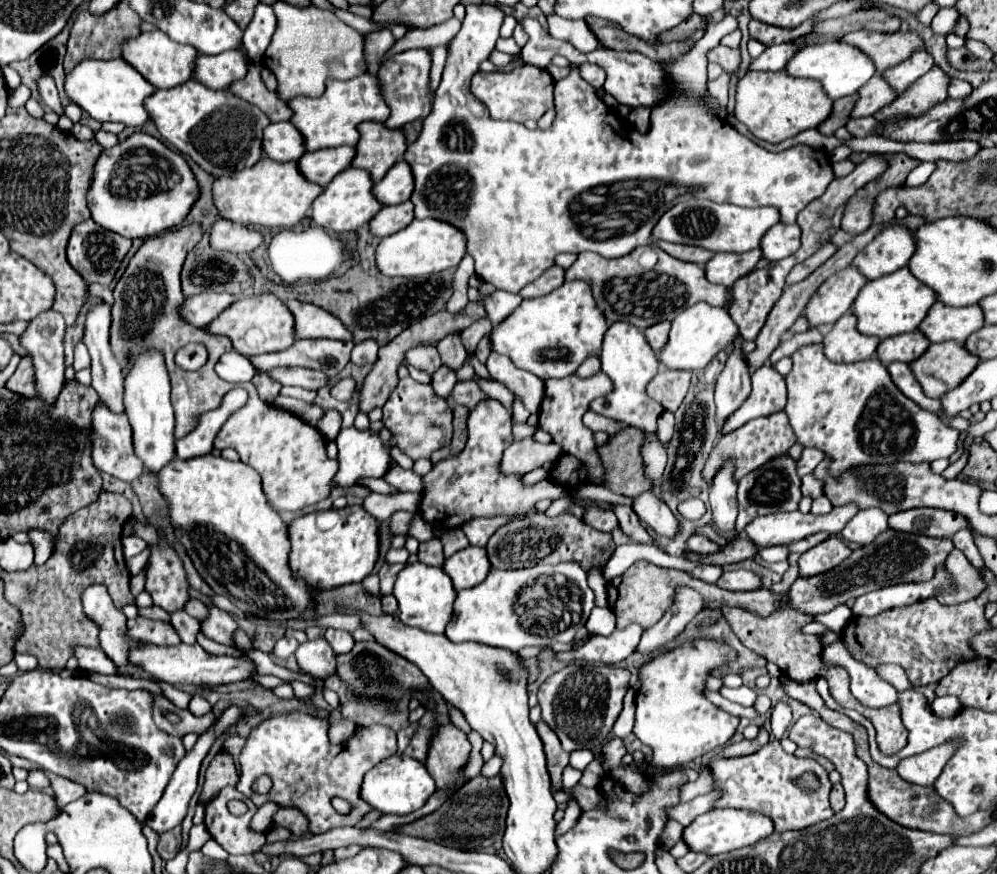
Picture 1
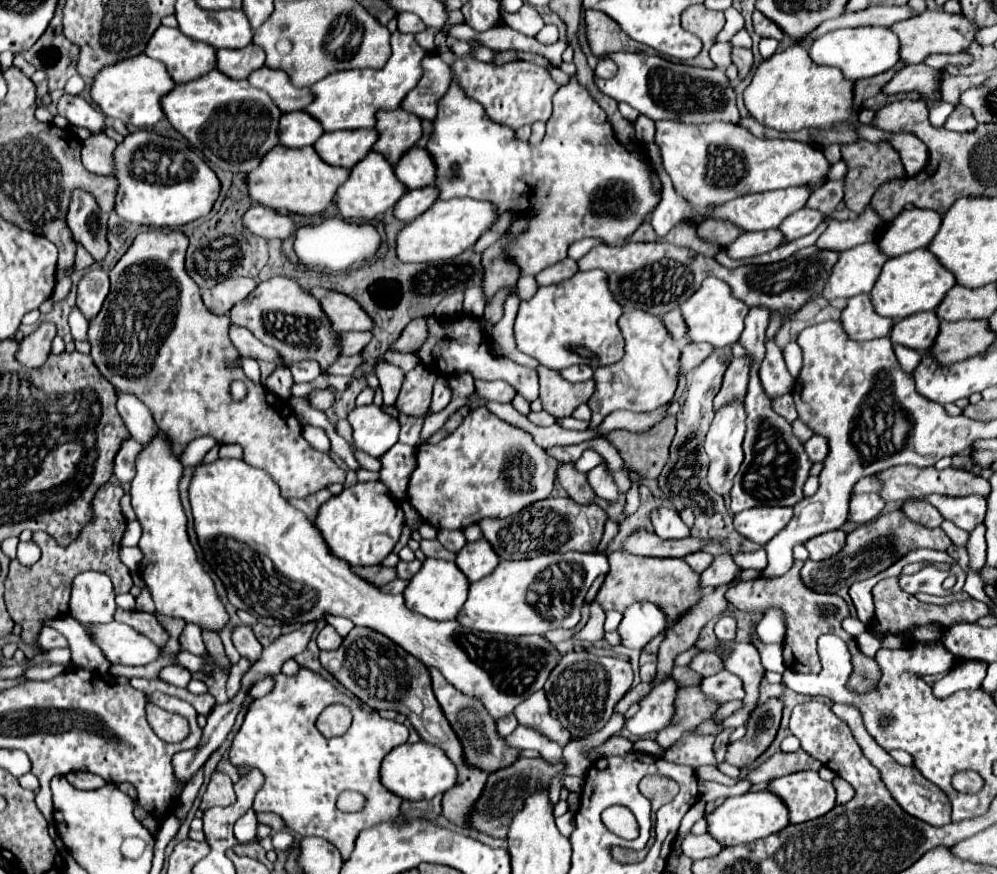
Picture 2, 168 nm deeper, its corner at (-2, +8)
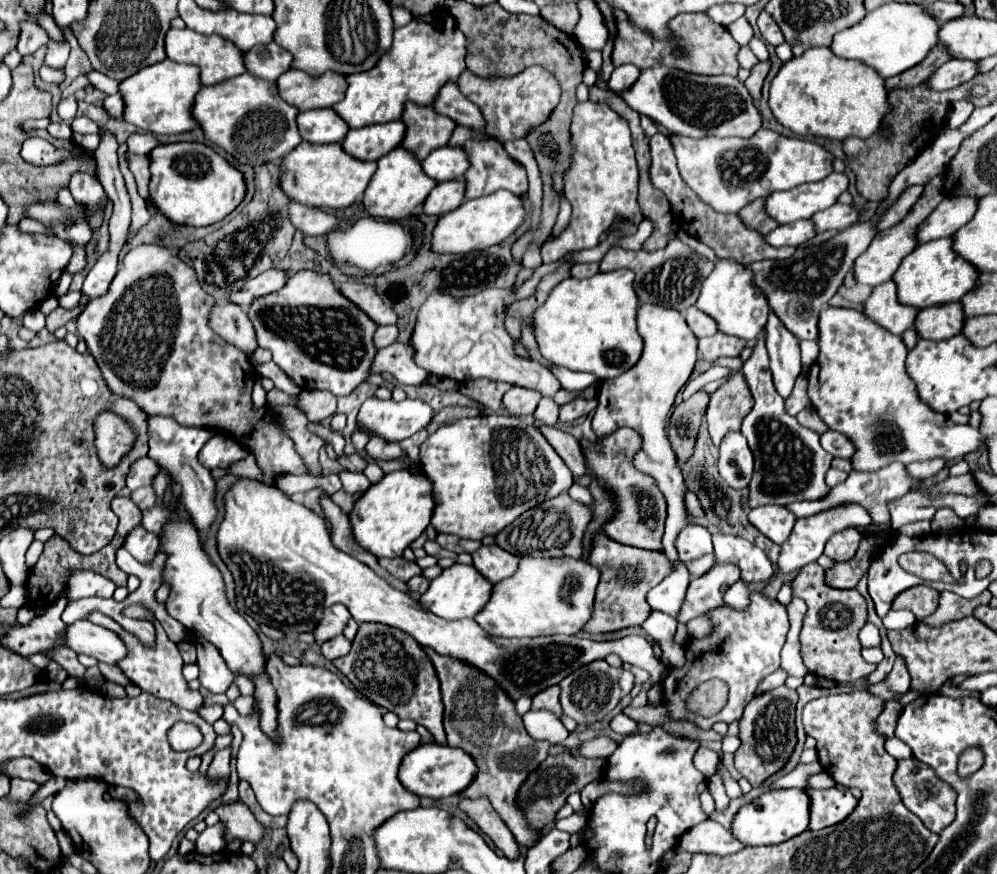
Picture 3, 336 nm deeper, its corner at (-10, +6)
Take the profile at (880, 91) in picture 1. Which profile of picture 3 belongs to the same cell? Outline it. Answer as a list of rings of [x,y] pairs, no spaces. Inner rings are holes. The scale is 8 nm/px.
[[[955,58],[955,60],[943,64],[939,70],[935,70],[935,74],[931,74],[929,86],[933,90],[949,90],[949,88],[955,88],[955,86],[969,82],[977,74],[979,74],[977,62]]]

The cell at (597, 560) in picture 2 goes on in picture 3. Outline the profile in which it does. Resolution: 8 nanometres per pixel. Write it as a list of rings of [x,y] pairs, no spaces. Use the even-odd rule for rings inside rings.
[[[523,558],[517,572],[499,584],[495,584],[493,590],[493,600],[477,614],[477,622],[485,632],[493,632],[495,636],[505,636],[505,638],[535,638],[535,636],[553,636],[553,634],[577,634],[587,620],[591,618],[593,612],[593,598],[595,598],[595,588],[599,584],[599,572],[597,568],[591,568],[589,562],[585,560],[575,560],[575,558]],[[567,578],[577,582],[575,588],[565,590]]]

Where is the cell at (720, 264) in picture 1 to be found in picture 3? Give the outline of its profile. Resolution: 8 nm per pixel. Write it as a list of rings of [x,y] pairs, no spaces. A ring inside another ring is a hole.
[[[797,220],[793,224],[775,228],[765,238],[769,240],[769,244],[779,248],[779,246],[801,246],[803,242],[815,238],[815,234],[817,232],[815,232],[815,226],[811,220]]]

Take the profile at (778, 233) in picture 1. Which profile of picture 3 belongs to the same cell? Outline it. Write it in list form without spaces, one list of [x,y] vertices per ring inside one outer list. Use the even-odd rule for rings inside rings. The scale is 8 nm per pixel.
[[[837,202],[831,208],[817,212],[811,220],[815,222],[817,232],[825,232],[825,230],[845,230],[851,224],[855,224],[859,216],[861,212],[855,206],[843,206]]]

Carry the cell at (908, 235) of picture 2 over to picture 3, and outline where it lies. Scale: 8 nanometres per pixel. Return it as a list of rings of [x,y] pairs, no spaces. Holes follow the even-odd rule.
[[[945,196],[943,202],[919,226],[919,242],[953,236],[963,224],[973,218],[973,214],[977,212],[977,204],[979,198],[973,196]]]

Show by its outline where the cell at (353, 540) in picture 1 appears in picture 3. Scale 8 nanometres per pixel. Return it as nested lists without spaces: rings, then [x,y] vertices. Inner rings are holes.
[[[403,468],[389,472],[383,480],[371,484],[371,488],[357,500],[349,518],[357,544],[373,552],[377,558],[395,558],[403,556],[403,550],[425,532],[435,506],[437,500],[433,496],[433,482],[427,474]]]

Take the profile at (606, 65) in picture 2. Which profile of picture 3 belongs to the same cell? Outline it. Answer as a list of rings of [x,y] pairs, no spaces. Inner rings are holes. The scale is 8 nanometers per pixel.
[[[627,64],[627,66],[619,66],[619,68],[615,68],[613,74],[611,74],[609,88],[613,88],[613,92],[629,90],[629,88],[637,82],[639,74],[641,74],[641,70],[639,70],[637,66],[631,66],[631,64]]]

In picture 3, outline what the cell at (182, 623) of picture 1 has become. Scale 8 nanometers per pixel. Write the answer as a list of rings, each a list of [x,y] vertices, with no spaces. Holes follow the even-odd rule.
[[[199,638],[195,646],[197,646],[197,664],[201,668],[199,674],[201,686],[213,694],[225,694],[233,682],[233,674],[229,672],[229,668],[225,668],[225,660],[221,660],[217,648],[203,638]]]

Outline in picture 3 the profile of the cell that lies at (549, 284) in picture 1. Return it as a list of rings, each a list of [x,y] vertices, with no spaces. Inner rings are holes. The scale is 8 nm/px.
[[[593,262],[593,264],[575,264],[571,276],[573,278],[589,278],[589,276],[593,276],[597,272],[599,272],[599,264],[597,262]]]

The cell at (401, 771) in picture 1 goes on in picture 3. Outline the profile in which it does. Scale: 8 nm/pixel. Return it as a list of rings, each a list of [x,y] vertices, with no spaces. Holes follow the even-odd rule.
[[[429,742],[429,744],[419,744],[415,750],[411,750],[403,764],[401,764],[401,772],[399,772],[399,780],[401,784],[417,794],[417,796],[427,796],[427,798],[447,798],[447,796],[455,796],[461,794],[477,776],[477,766],[473,762],[473,758],[461,750],[461,748],[453,748],[453,746],[441,746],[437,742]]]

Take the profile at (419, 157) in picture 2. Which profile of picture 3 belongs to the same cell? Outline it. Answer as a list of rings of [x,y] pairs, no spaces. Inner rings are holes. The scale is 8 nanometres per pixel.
[[[441,146],[433,150],[421,164],[427,176],[437,182],[445,182],[463,178],[469,168],[469,158],[463,146]]]

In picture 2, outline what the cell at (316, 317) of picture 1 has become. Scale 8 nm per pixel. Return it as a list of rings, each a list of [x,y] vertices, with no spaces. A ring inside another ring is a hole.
[[[313,288],[309,290],[319,302],[325,312],[325,316],[331,322],[331,328],[341,332],[341,330],[371,330],[373,322],[369,322],[369,316],[353,302],[353,298],[345,294],[337,294],[333,290],[325,288]]]

